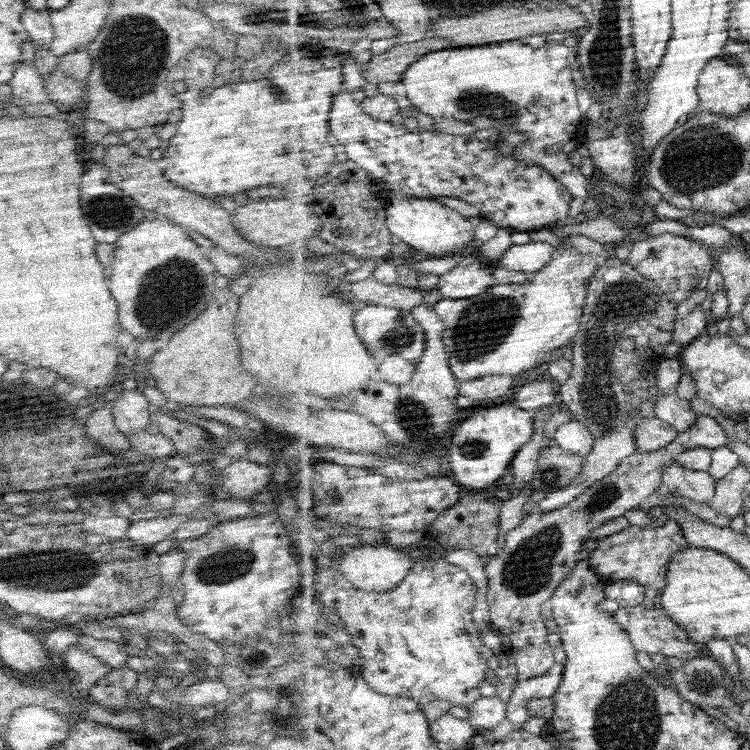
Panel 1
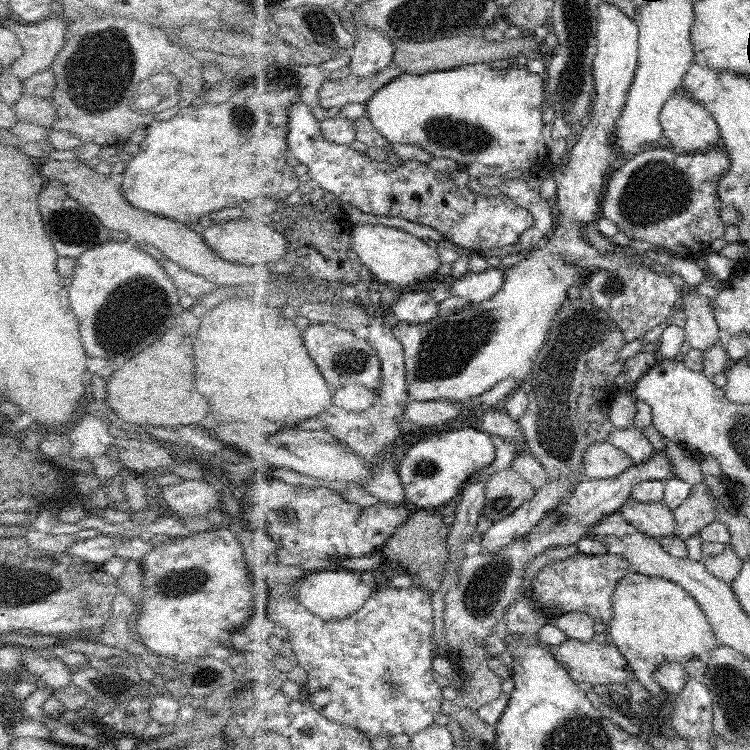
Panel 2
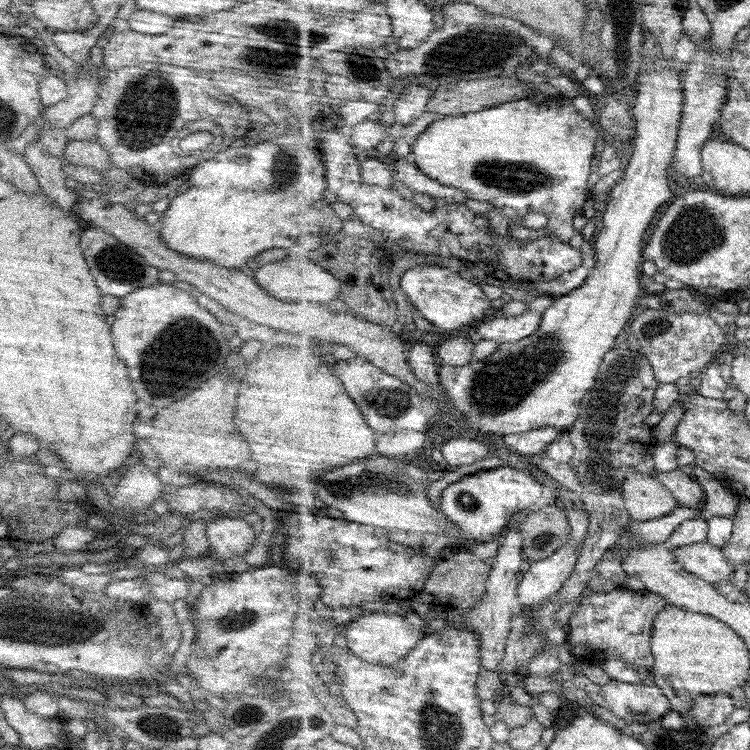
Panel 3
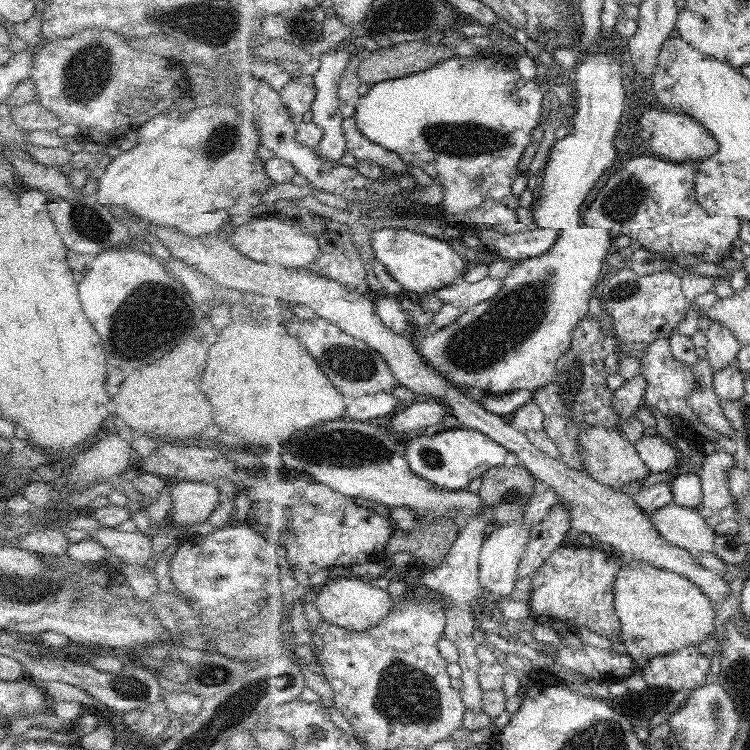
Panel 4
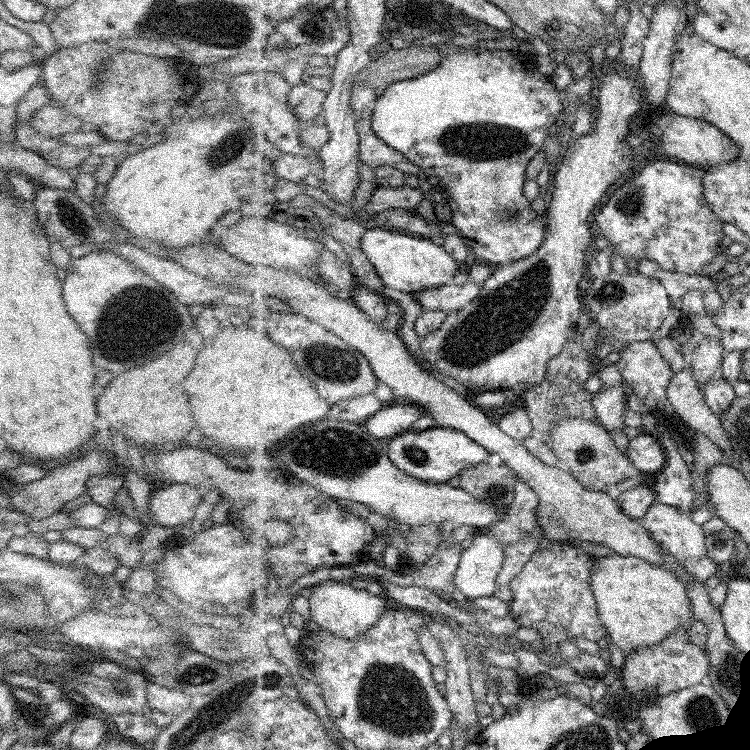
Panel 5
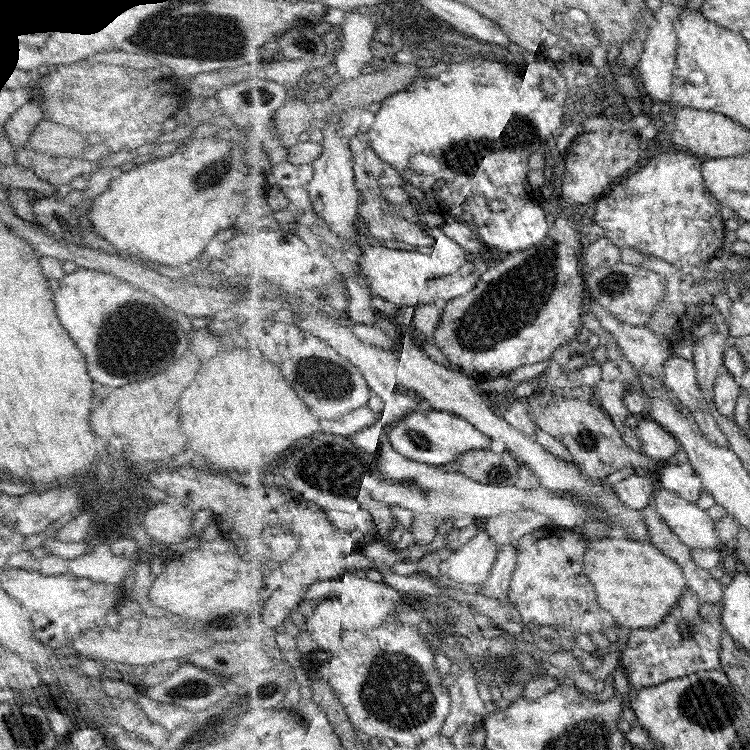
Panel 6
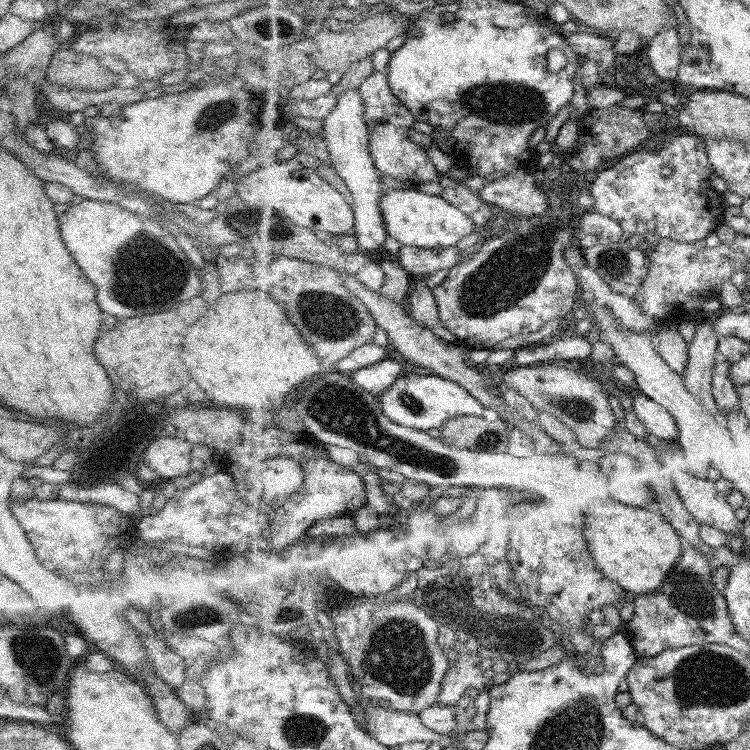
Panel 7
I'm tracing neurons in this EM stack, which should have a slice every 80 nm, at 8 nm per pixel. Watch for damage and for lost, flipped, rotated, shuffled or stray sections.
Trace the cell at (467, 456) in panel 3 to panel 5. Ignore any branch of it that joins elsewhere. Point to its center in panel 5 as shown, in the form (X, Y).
(395, 421)

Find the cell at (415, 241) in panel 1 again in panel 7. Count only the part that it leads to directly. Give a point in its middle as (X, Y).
(415, 219)

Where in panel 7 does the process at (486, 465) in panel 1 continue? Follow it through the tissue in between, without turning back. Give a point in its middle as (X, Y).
(423, 402)

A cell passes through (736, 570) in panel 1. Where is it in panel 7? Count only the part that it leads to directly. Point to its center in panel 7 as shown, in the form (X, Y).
(639, 549)

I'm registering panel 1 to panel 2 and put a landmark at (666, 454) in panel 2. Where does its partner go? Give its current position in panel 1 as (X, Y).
(710, 424)

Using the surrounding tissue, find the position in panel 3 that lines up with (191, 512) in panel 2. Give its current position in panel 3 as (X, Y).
(236, 551)

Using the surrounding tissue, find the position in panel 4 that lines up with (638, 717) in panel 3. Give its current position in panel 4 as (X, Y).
(606, 678)

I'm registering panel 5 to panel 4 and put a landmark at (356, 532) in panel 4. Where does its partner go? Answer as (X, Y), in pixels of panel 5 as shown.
(342, 532)

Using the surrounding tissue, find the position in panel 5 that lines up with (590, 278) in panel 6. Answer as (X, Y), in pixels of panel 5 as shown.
(585, 291)

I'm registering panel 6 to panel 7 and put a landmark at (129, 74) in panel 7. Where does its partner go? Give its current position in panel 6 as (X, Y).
(112, 145)

